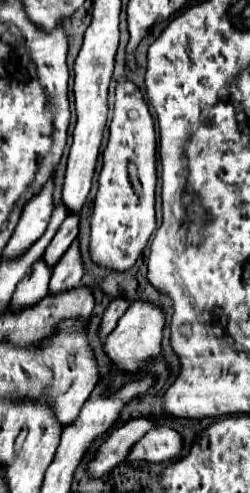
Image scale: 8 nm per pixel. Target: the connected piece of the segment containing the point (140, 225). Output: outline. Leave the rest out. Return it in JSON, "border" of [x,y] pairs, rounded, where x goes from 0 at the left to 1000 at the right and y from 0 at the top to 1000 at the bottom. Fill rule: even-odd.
{"border":[[[480,166],[464,174],[456,235],[432,268],[432,292],[408,308],[408,345],[392,357],[392,394],[376,406],[360,515],[400,540],[488,552],[536,540],[624,462],[628,290],[616,284],[616,243],[560,178],[536,166]],[[520,329],[552,341],[560,385],[528,377],[512,353]]]}

